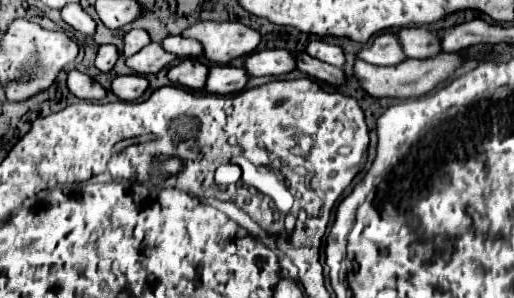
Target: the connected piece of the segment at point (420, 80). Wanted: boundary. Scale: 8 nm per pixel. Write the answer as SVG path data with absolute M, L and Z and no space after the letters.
M440 52L434 58L424 58L424 60L404 60L396 66L374 66L364 60L354 62L354 76L360 82L360 88L366 90L374 98L414 98L430 92L438 82L444 82L454 68L458 68L462 58L458 54L448 54Z

